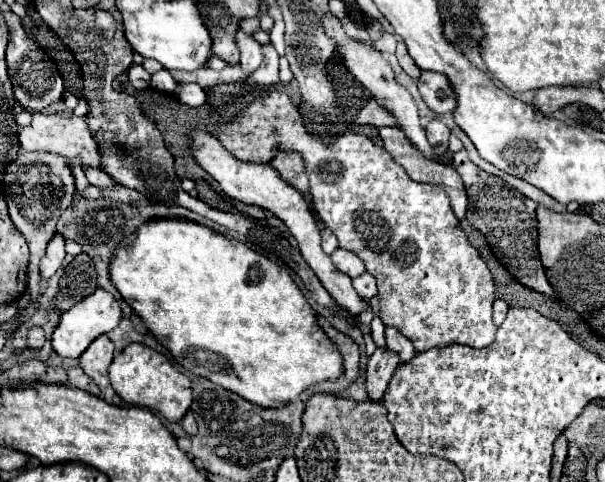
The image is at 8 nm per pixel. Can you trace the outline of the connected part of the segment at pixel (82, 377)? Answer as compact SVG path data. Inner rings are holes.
M78 366L68 368L66 372L68 372L68 384L70 384L70 386L76 386L76 388L80 388L80 390L86 390L86 392L94 394L94 396L100 396L100 390L96 388L96 384L94 384Z

